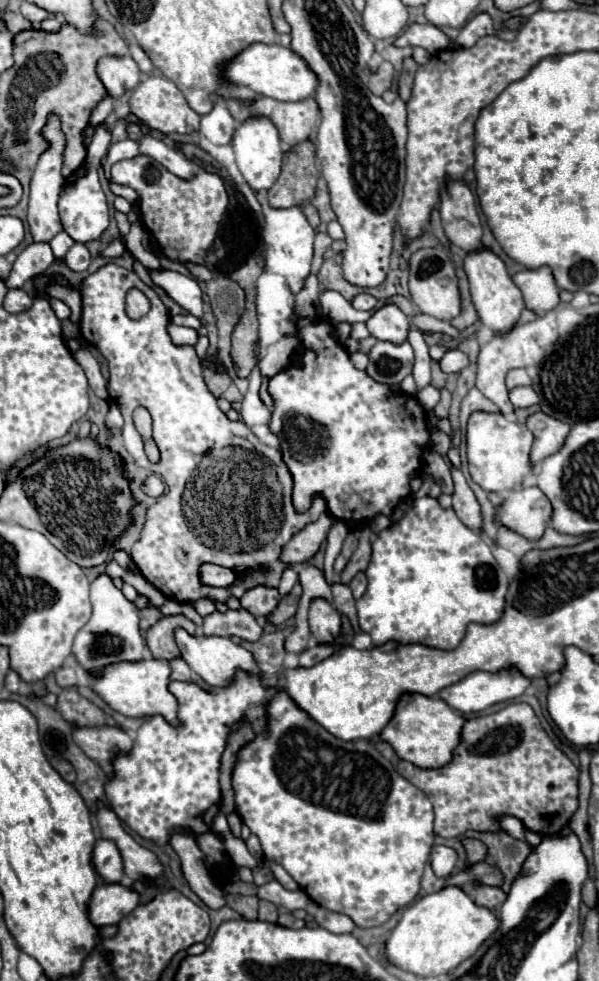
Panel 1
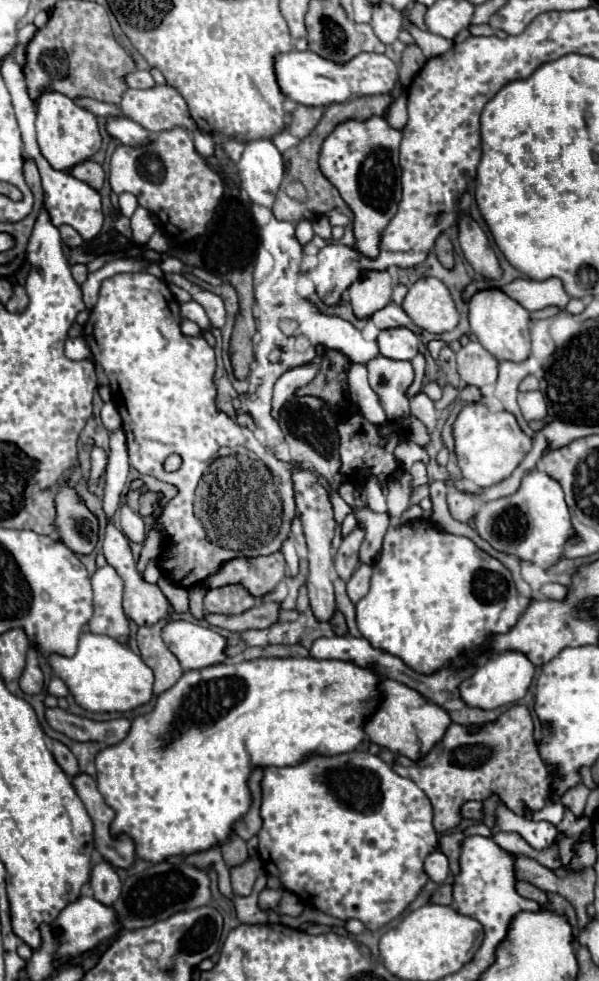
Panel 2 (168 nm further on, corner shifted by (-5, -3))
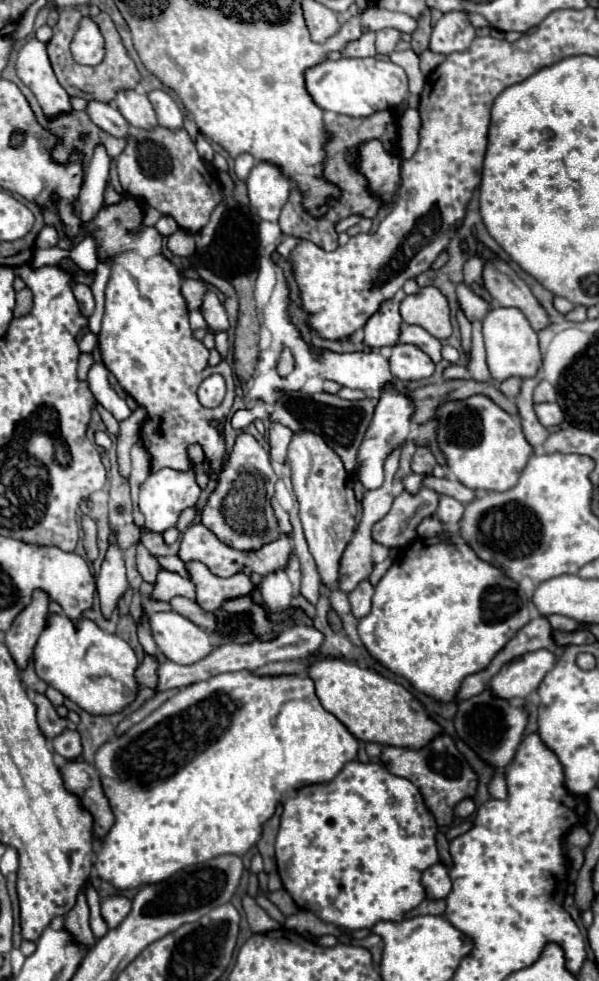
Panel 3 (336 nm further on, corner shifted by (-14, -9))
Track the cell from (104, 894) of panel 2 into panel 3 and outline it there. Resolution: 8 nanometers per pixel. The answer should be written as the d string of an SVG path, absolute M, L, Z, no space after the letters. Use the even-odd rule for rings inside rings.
M107 897L101 903L101 915L103 915L109 929L117 927L129 911L131 911L131 901L125 897Z

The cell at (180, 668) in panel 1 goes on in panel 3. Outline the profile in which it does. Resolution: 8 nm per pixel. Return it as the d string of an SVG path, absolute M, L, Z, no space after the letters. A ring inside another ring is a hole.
M145 653L145 659L143 659L143 663L139 665L139 669L137 669L137 681L139 681L141 685L145 685L145 687L157 691L157 683L159 683L157 669L159 669L157 655Z

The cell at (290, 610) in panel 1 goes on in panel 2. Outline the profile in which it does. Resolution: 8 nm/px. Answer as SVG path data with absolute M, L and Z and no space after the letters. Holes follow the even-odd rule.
M264 603L258 607L250 607L248 611L240 615L214 615L214 613L204 613L204 619L220 629L226 631L248 631L248 629L266 629L272 623L278 621L278 603Z

